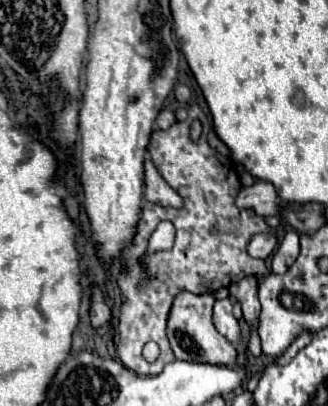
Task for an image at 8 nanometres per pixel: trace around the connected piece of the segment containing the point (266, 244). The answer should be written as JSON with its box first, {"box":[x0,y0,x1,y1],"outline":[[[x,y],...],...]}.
{"box":[248,233,278,259],"outline":[[[258,233],[258,235],[254,235],[254,239],[248,245],[248,253],[250,253],[250,257],[266,259],[266,257],[272,255],[272,251],[276,249],[276,245],[278,245],[278,241],[276,241],[274,235],[270,235],[270,233]]]}

